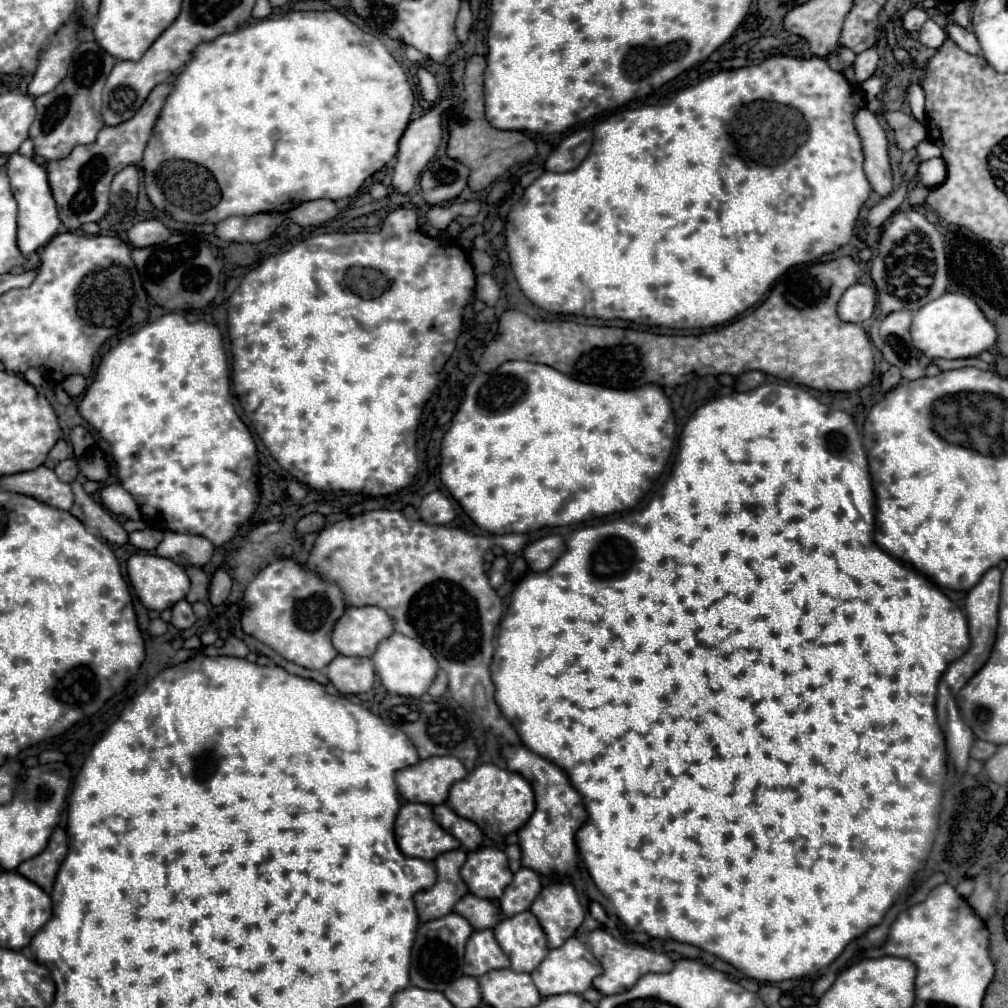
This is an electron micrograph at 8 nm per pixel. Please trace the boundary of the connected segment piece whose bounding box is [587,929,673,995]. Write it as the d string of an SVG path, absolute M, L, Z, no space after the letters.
M595 929L589 933L587 947L601 961L603 973L593 979L593 987L603 995L617 995L617 993L629 991L639 981L639 977L643 977L645 973L667 973L669 969L673 969L671 959L669 959L669 967L667 967L667 955L655 953L651 949L643 949L643 947L629 947L601 929Z

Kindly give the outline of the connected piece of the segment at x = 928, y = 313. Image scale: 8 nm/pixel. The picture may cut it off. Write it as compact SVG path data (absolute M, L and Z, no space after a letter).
M943 293L935 301L923 305L913 315L911 325L913 345L929 359L961 359L961 357L977 357L995 345L997 333L995 327L985 319L977 303L963 293Z

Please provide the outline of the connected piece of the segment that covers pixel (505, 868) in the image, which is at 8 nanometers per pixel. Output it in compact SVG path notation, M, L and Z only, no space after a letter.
M481 847L467 853L467 861L461 867L461 877L469 891L483 899L499 899L513 879L505 851L497 847Z

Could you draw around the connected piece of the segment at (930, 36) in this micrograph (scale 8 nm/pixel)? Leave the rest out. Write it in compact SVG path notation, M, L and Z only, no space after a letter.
M931 19L919 29L919 41L925 45L925 47L941 47L941 43L947 39L943 27L939 27L937 23L933 23Z

